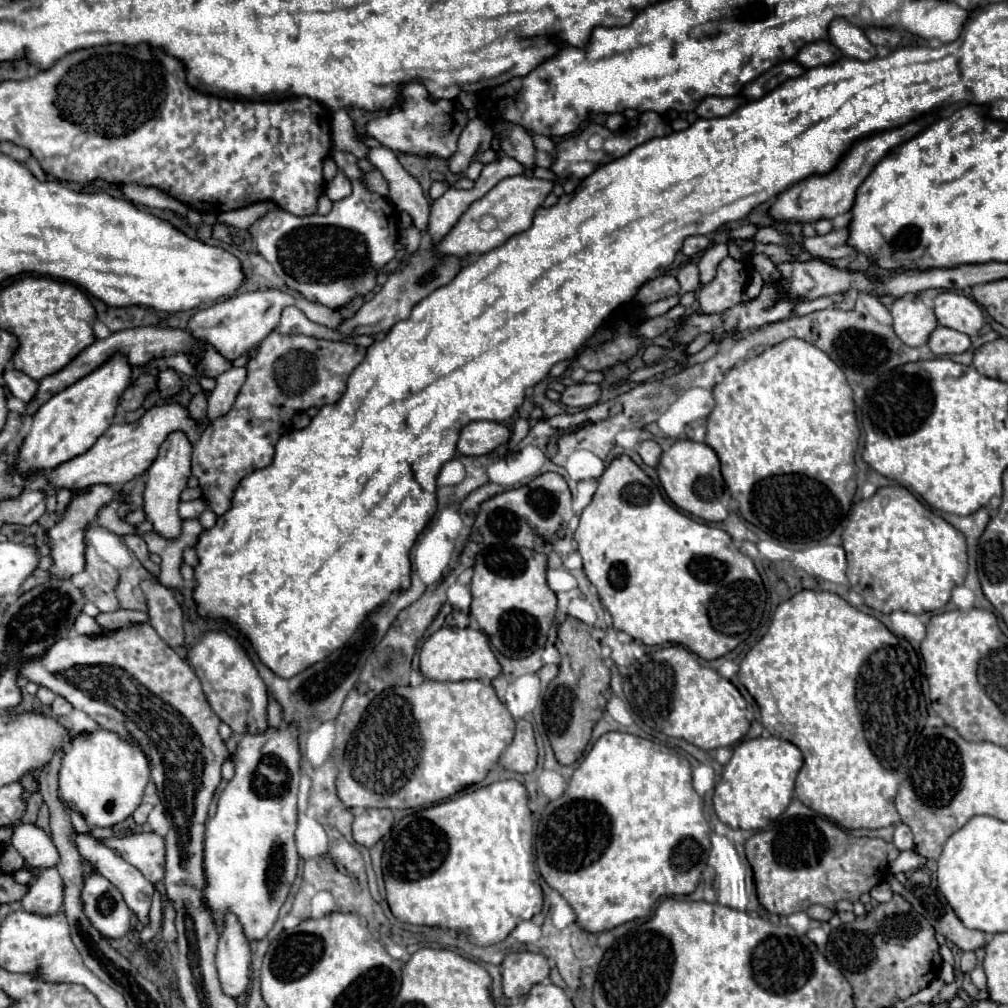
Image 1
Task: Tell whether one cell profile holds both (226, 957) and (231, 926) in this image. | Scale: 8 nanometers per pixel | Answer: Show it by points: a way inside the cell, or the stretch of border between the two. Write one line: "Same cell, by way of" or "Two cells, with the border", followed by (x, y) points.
Same cell, by way of (228, 958)

